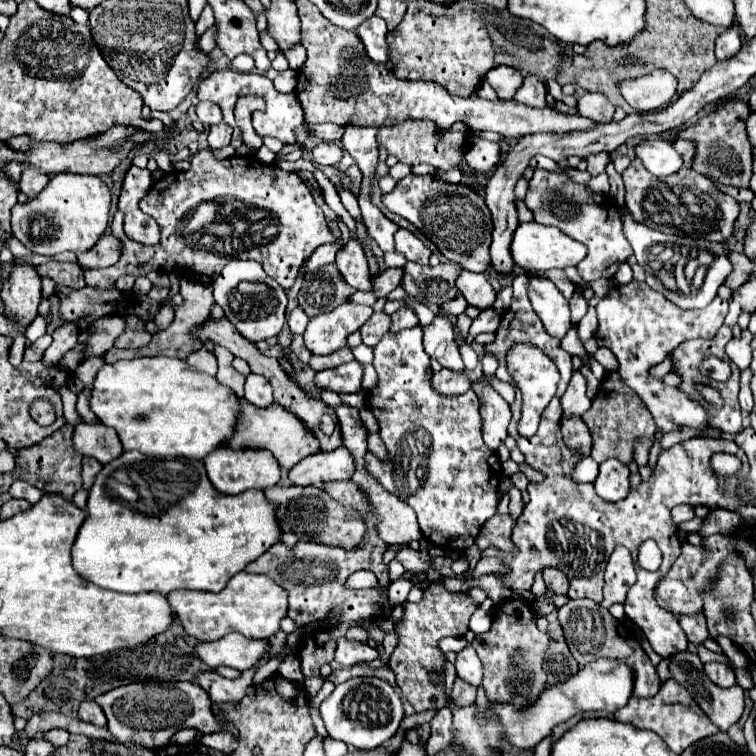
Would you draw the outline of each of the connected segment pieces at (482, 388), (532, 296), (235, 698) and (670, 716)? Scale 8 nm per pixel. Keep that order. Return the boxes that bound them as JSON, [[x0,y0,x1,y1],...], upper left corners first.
[[473,380,511,452],[529,278,571,340],[195,654,271,702],[615,678,719,754]]

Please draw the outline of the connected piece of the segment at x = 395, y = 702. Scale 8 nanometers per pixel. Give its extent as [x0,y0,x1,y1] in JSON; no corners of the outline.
[321,678,403,750]

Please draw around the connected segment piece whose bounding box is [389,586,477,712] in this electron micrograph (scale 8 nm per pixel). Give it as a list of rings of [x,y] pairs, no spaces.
[[[426,588],[421,602],[403,602],[403,618],[395,624],[397,646],[389,658],[389,666],[397,676],[397,686],[415,712],[441,710],[447,704],[445,690],[433,686],[427,678],[431,670],[443,672],[443,654],[437,648],[437,640],[445,636],[463,636],[469,630],[469,618],[475,612],[477,602],[467,594],[455,594],[441,588]]]

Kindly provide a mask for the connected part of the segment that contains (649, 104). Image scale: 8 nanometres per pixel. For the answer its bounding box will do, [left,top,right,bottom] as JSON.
[619,70,677,111]

